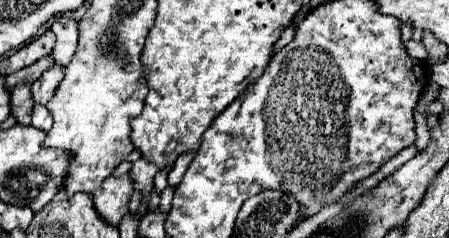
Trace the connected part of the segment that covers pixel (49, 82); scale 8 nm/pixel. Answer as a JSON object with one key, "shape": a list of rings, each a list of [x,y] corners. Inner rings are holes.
{"shape":[[[52,66],[48,68],[34,84],[32,84],[32,98],[34,98],[34,104],[46,104],[48,98],[52,98],[60,78],[64,78],[64,68],[58,68],[58,66]]]}

